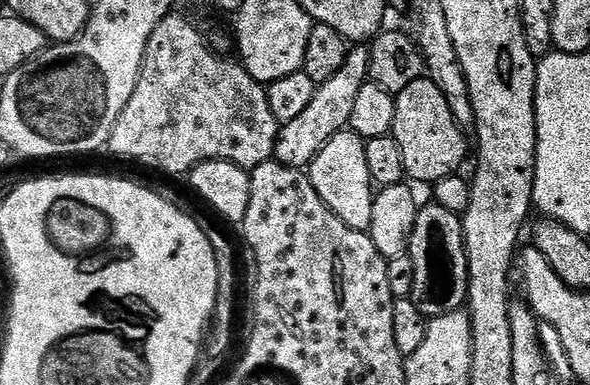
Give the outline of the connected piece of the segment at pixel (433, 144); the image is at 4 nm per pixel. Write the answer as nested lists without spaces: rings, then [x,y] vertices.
[[[428,77],[412,81],[408,89],[396,96],[396,117],[394,118],[393,137],[400,145],[400,154],[404,157],[404,169],[407,176],[418,183],[433,185],[444,177],[455,174],[458,166],[466,159],[466,139],[464,128],[452,117],[444,93]]]

